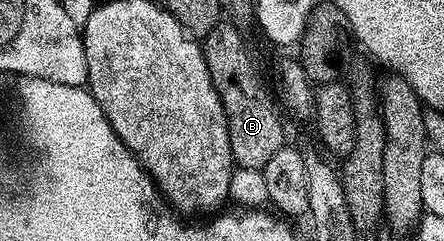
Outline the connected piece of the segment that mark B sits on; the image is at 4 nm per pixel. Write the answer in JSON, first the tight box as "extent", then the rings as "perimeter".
{"extent":[202,22,285,170],"perimeter":[[[221,22],[204,35],[202,47],[214,90],[218,90],[218,98],[228,119],[232,159],[241,168],[263,170],[271,156],[285,147],[284,124],[272,105],[267,86],[252,65],[252,56],[244,45],[244,36],[234,25]]]}

